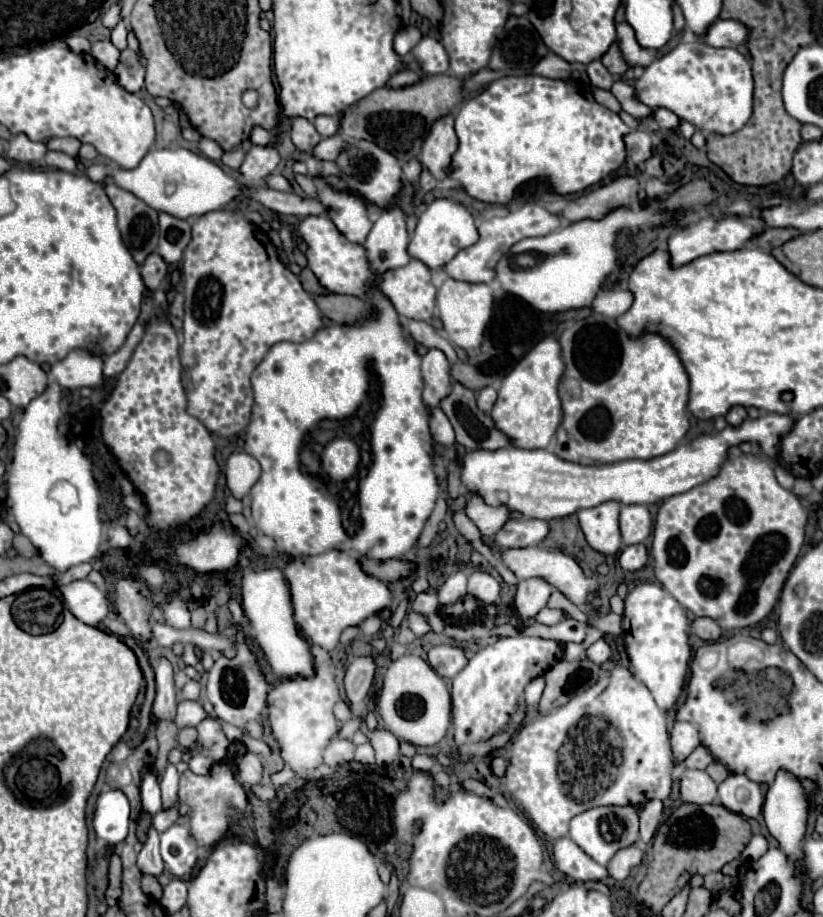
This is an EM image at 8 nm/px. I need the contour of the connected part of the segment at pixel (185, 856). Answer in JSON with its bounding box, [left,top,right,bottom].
[161,824,197,878]

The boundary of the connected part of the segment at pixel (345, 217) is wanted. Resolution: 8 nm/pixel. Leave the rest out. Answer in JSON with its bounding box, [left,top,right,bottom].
[319,186,371,244]

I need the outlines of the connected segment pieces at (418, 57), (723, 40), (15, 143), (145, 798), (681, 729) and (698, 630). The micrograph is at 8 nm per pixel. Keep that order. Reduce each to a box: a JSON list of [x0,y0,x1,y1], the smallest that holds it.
[[411,36,449,76],[705,20,749,48],[7,134,47,164],[141,772,161,816],[669,722,699,764],[691,618,721,642]]

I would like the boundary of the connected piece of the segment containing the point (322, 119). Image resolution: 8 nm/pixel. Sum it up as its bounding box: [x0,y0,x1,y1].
[313,114,343,138]

